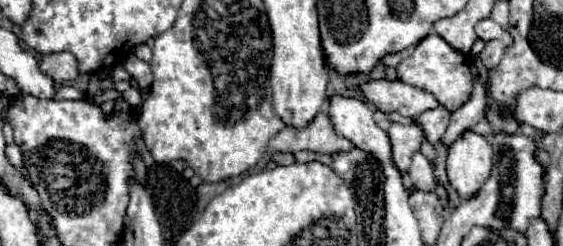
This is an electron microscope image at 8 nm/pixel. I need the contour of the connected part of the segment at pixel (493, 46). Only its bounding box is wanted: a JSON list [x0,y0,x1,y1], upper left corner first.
[479,40,505,68]

